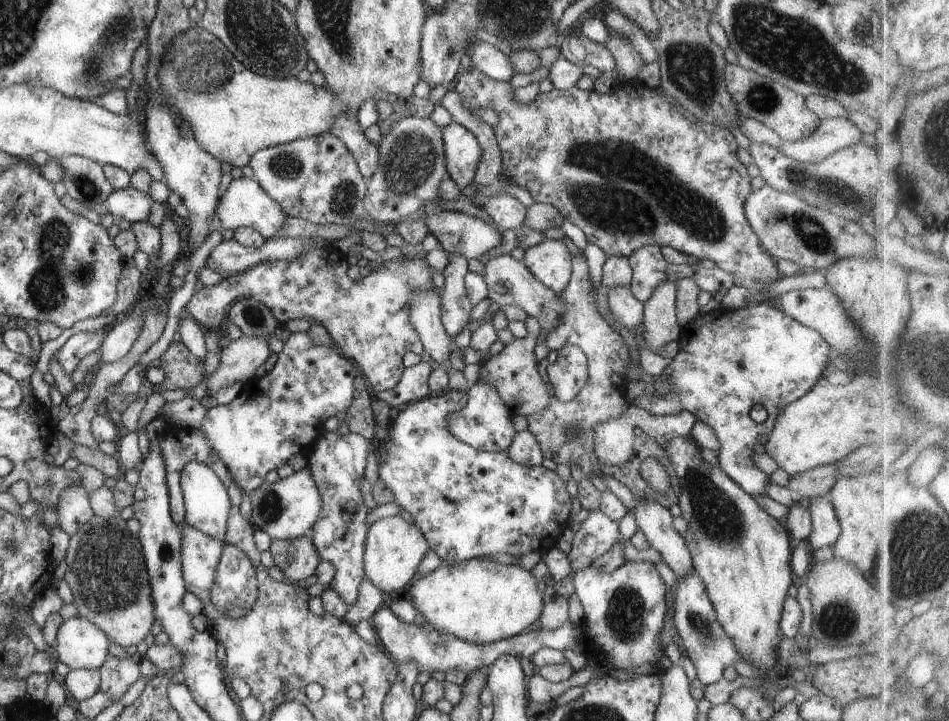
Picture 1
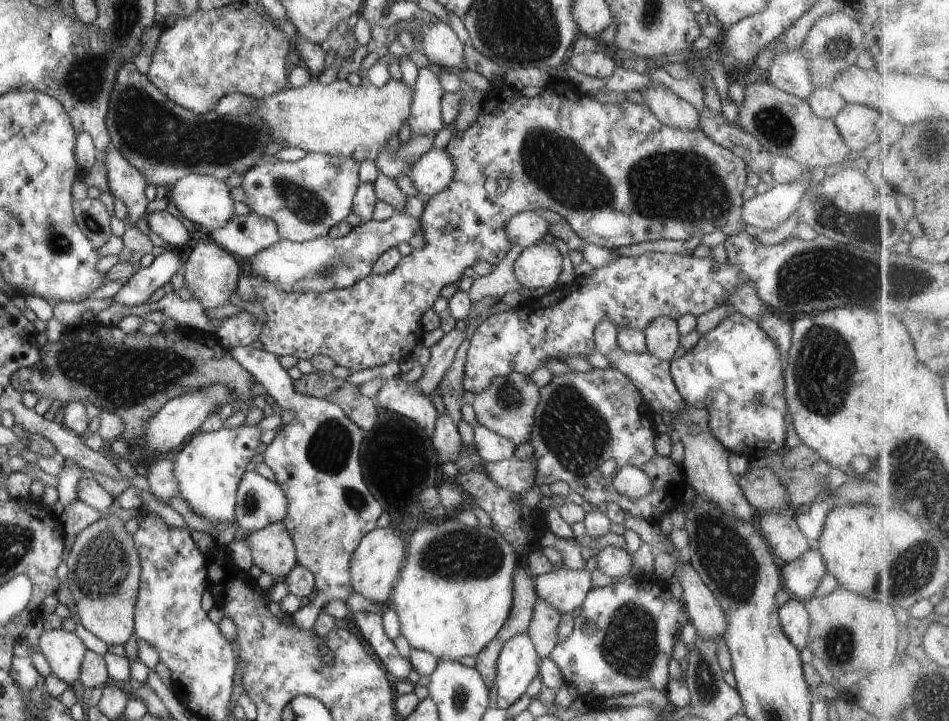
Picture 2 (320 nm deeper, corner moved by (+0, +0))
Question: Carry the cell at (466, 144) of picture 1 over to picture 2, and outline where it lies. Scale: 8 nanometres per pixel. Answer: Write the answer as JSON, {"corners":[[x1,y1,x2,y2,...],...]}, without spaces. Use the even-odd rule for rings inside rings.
{"corners":[[446,149,425,152,407,174,419,196,427,200,444,190,454,178,455,166]]}

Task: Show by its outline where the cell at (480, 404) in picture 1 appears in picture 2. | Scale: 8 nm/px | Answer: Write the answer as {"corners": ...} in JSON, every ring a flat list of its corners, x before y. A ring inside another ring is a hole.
{"corners":[[478,424,473,431,477,453,484,463,497,463,514,457,517,446,510,439,501,437,482,424]]}

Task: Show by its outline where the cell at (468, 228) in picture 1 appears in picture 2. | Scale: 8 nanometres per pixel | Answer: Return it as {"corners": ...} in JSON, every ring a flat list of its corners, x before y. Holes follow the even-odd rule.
{"corners":[[402,213,385,221,373,218,368,222,361,222,352,227,346,236,337,239,329,235,301,243,283,239,254,255,250,276,262,277,288,293,325,293,345,289,366,278,381,254,397,247,400,242,408,242,419,229,421,230,421,224,418,219]]}

